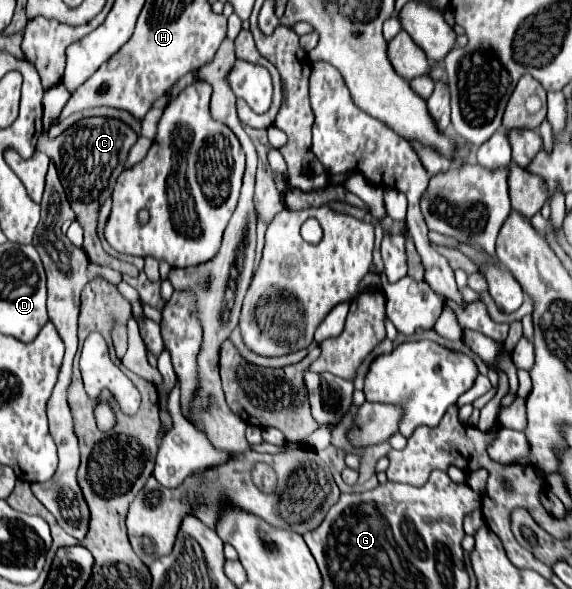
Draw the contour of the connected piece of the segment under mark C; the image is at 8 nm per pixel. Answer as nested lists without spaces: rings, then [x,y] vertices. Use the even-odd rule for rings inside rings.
[[[84,118],[58,138],[38,142],[38,150],[42,150],[54,162],[68,194],[70,206],[78,214],[78,222],[82,226],[98,226],[98,198],[100,194],[112,194],[116,178],[122,174],[124,162],[128,160],[128,152],[136,144],[136,140],[136,132],[118,120]]]

